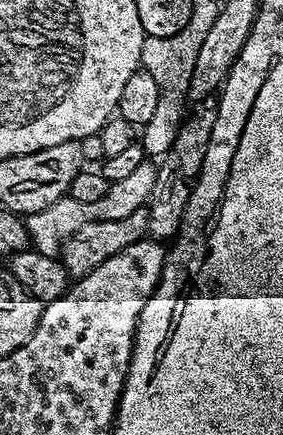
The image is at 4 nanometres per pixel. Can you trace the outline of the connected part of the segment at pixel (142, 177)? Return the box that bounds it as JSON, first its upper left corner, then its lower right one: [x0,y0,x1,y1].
[25,158,158,256]

